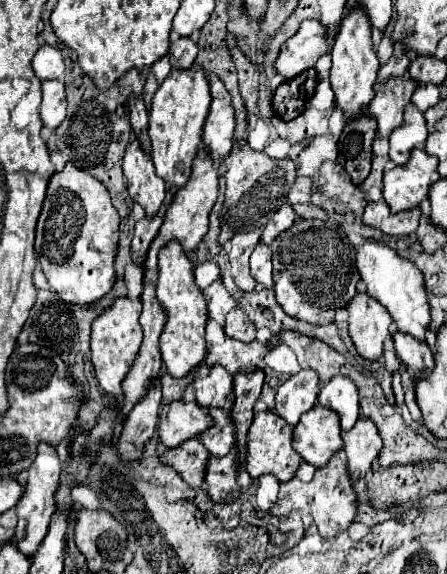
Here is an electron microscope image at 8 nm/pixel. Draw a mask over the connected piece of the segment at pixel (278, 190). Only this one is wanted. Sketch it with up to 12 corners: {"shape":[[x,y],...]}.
{"shape":[[236,141],[220,243],[270,221],[296,179],[290,159]]}

